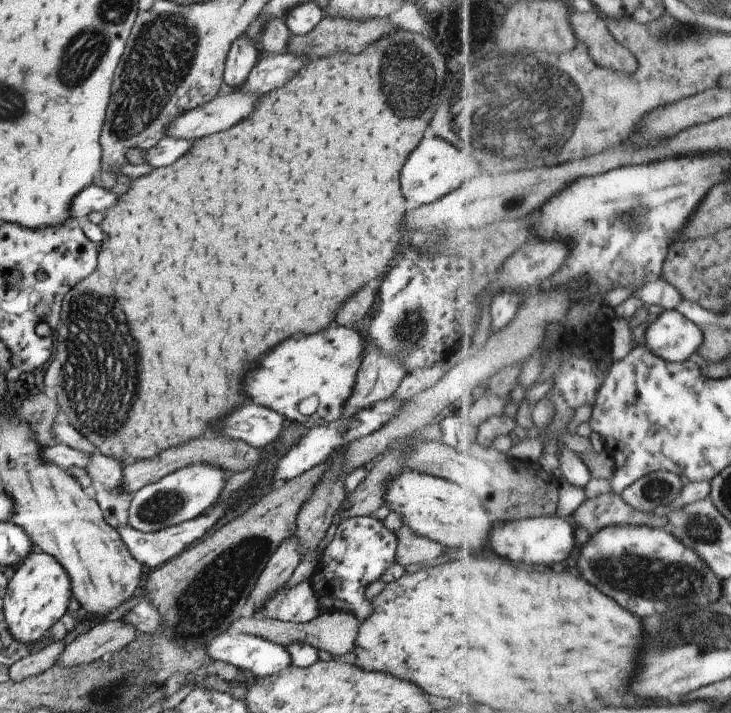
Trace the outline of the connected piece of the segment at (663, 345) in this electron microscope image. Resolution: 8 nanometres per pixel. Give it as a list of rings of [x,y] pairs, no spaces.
[[[677,309],[655,316],[646,330],[646,346],[673,363],[698,357],[704,343],[703,326]]]

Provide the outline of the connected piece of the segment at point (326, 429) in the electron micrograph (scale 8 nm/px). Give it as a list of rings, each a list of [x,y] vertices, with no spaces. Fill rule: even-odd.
[[[388,397],[387,399],[380,400],[374,406],[358,411],[351,419],[344,419],[341,416],[337,421],[310,428],[296,445],[283,457],[280,457],[276,466],[273,484],[276,486],[306,472],[313,466],[326,462],[332,453],[348,445],[350,441],[377,431],[382,425],[389,423],[390,420],[401,412],[403,404],[404,402],[396,397]]]

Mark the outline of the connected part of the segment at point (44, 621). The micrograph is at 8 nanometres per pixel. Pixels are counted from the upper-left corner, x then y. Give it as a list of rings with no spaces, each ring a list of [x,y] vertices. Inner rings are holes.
[[[32,552],[18,564],[3,598],[3,613],[11,635],[23,643],[40,641],[45,632],[68,612],[73,590],[64,567],[48,553]]]

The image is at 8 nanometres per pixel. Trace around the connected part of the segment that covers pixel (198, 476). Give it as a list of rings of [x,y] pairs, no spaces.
[[[196,463],[167,474],[158,482],[147,484],[133,494],[129,525],[142,532],[159,531],[200,516],[220,498],[231,473],[214,463]]]

